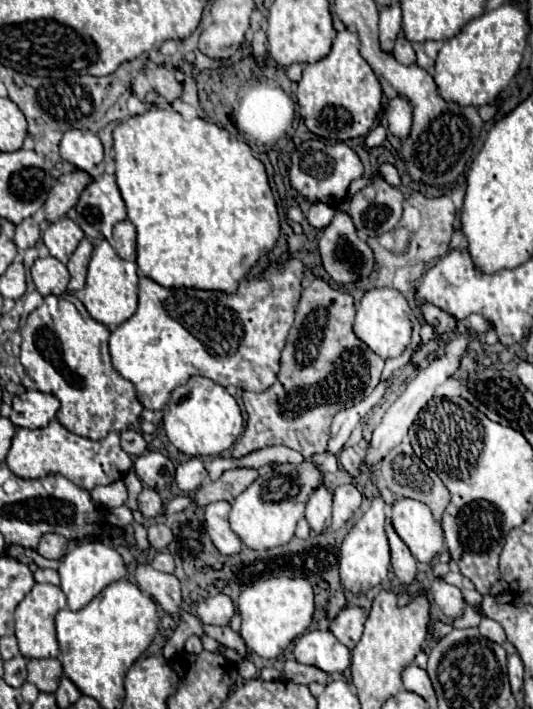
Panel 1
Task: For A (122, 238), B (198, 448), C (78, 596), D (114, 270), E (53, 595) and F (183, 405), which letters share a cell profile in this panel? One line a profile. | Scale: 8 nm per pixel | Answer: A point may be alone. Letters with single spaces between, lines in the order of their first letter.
A
B F
C
D
E

